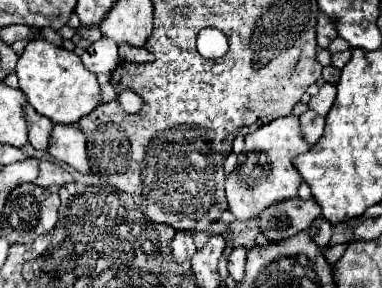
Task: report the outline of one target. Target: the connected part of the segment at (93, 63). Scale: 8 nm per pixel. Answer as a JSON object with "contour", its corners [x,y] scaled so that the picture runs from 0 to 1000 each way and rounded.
{"contour":[[[267,128],[262,142],[251,142],[251,149],[241,149],[236,163],[225,163],[220,170],[220,184],[215,184],[215,219],[220,219],[220,233],[230,240],[230,247],[241,247],[241,253],[277,253],[277,260],[288,260],[298,240],[304,240],[304,226],[309,226],[309,163],[298,156],[298,142],[288,142],[288,135],[277,135],[277,128]]]}

